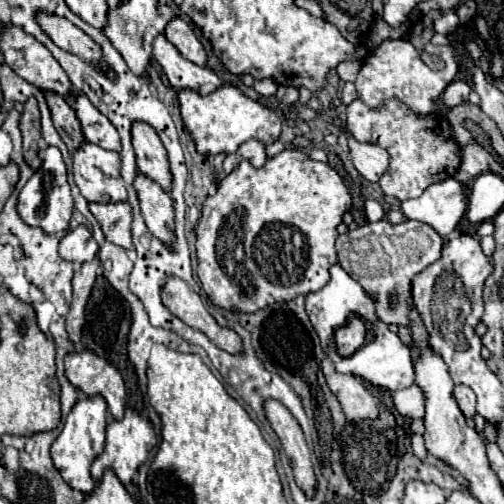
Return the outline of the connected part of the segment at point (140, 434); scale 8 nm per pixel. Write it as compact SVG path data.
M126 409L126 415L122 421L112 421L106 427L106 445L104 445L104 453L96 457L96 461L92 463L92 479L100 481L106 469L112 469L116 473L116 477L120 479L122 485L128 485L132 481L132 477L136 475L138 467L146 463L148 459L148 451L156 445L156 435L152 431L152 425L142 419L138 413L134 413L132 409Z

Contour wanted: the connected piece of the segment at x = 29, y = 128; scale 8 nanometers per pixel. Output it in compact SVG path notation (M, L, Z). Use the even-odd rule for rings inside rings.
M34 97L24 103L22 119L20 119L20 133L24 139L24 159L32 169L40 167L38 149L40 149L40 113Z

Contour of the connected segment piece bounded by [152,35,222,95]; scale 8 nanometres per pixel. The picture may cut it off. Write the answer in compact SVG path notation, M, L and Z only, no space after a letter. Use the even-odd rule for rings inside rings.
M158 35L154 39L152 55L162 65L170 85L176 91L190 89L200 95L206 95L206 93L214 93L214 89L218 89L222 85L220 77L212 69L198 67L198 65L186 61L184 57L180 57L180 51L164 35Z

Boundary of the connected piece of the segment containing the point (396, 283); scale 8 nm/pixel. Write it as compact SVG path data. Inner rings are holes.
M380 219L376 223L366 223L362 227L356 227L344 235L340 235L336 239L336 251L338 251L338 265L350 275L354 277L362 289L368 293L368 295L376 295L374 297L374 307L376 307L376 313L378 317L390 325L406 325L410 323L408 319L408 313L410 313L410 307L408 307L408 299L412 297L410 293L410 281L422 271L426 269L430 263L434 263L438 257L440 257L440 249L442 249L442 237L438 237L438 233L434 233L434 229L430 229L430 225L426 223L420 223L420 221L402 221L398 225L392 225L388 219ZM396 293L398 297L398 303L396 307L392 309L390 307L390 295Z

